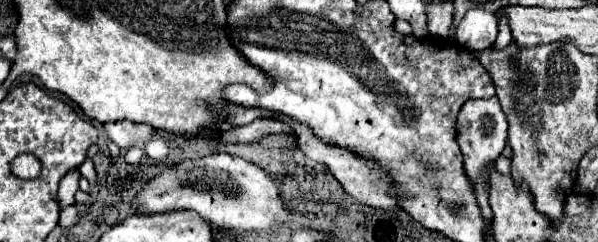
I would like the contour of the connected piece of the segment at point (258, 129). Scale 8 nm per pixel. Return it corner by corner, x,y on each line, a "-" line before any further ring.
257,118
251,124
237,128
237,140
239,142
255,142
257,138
261,138
267,132
287,132
287,126
283,126
281,122
275,122
275,120

